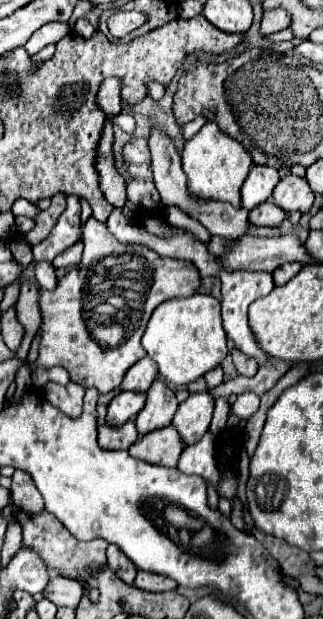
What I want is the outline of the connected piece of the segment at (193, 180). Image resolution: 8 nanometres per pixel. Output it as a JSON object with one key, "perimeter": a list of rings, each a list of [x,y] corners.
{"perimeter":[[[207,122],[183,148],[181,152],[183,172],[187,176],[189,194],[203,200],[229,202],[233,208],[241,208],[241,186],[253,166],[247,150],[223,134],[215,122]]]}

